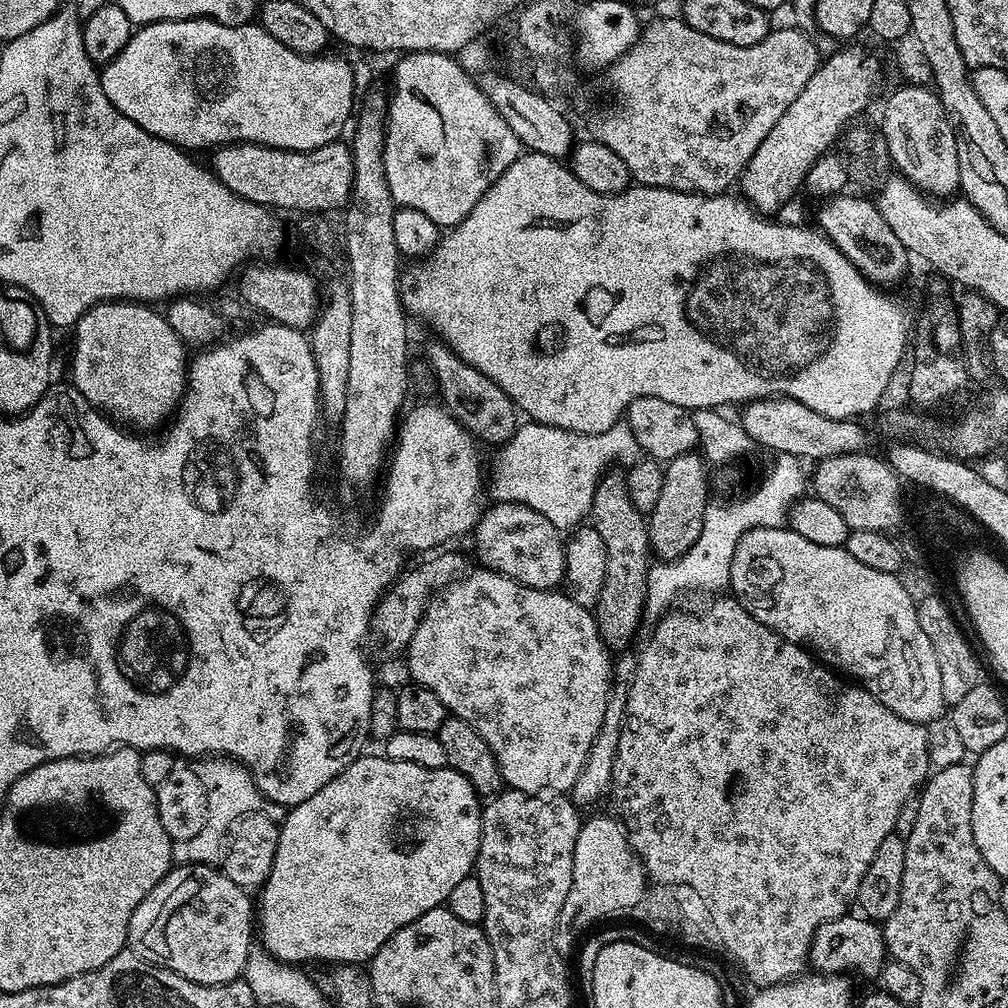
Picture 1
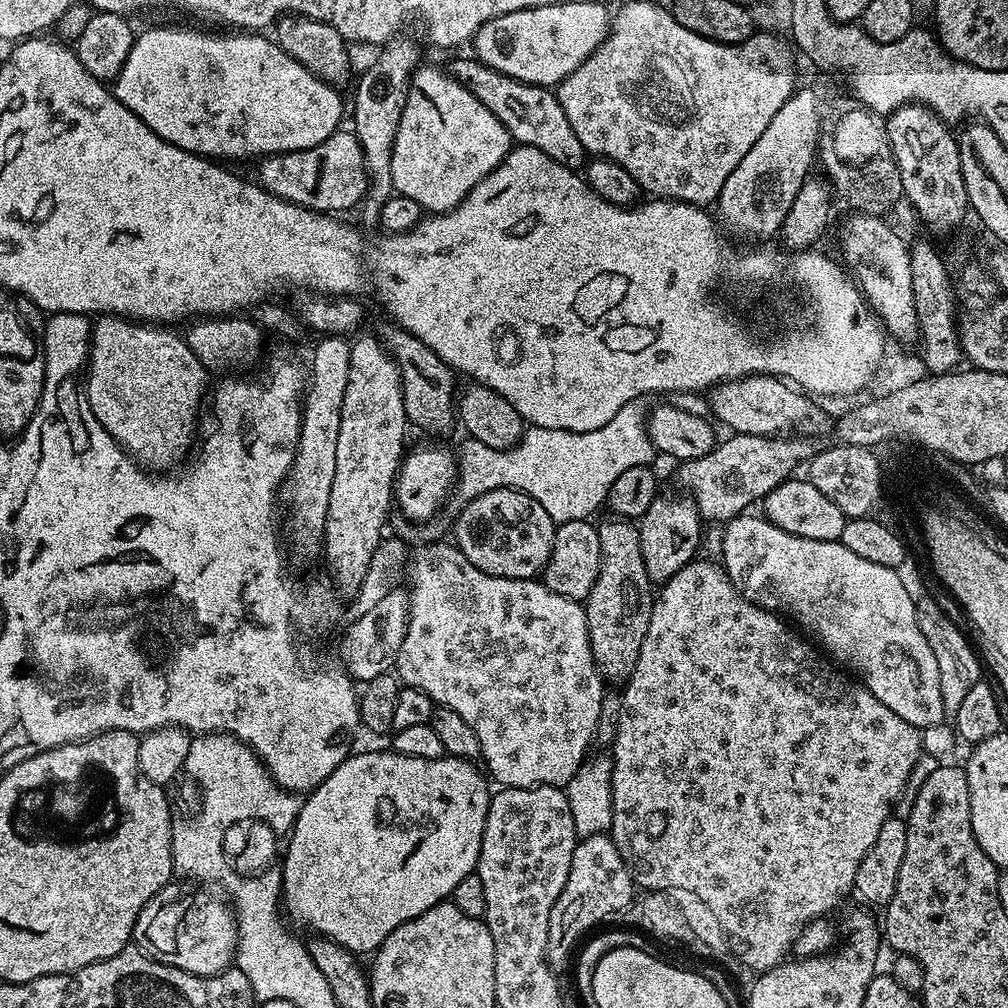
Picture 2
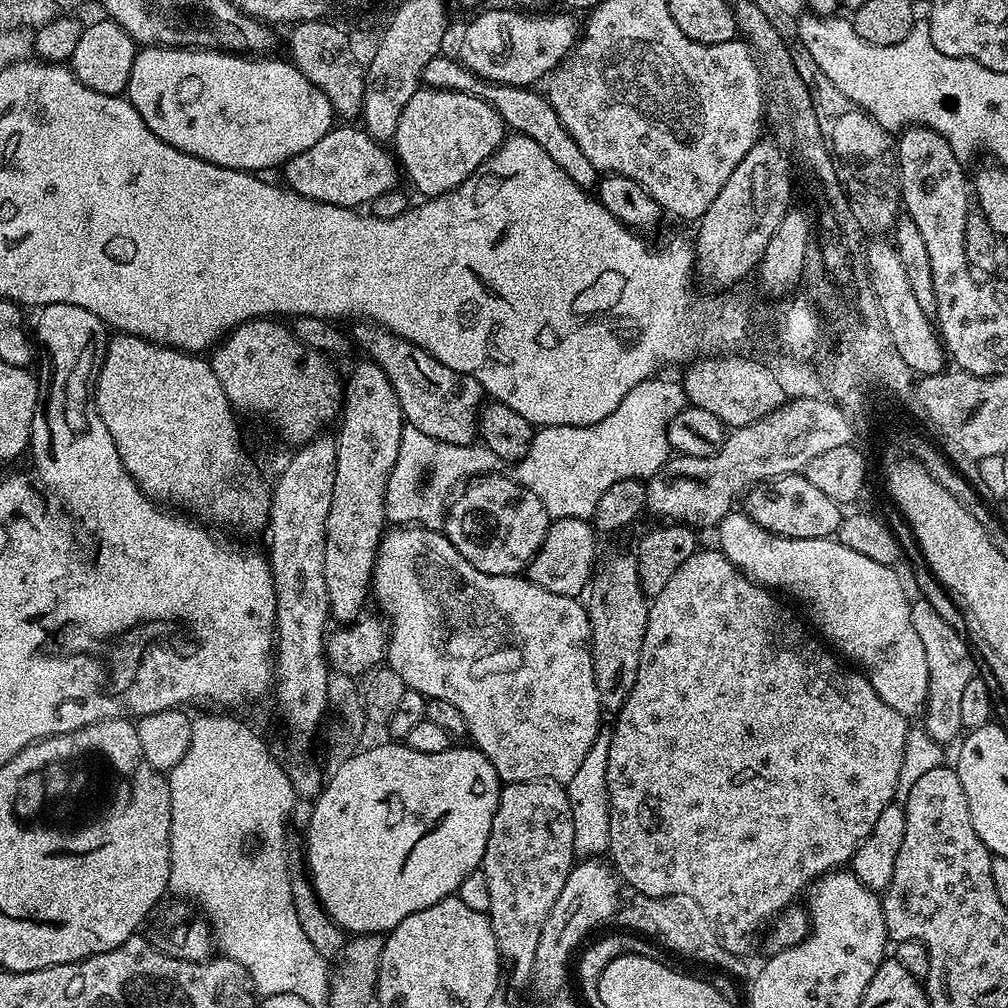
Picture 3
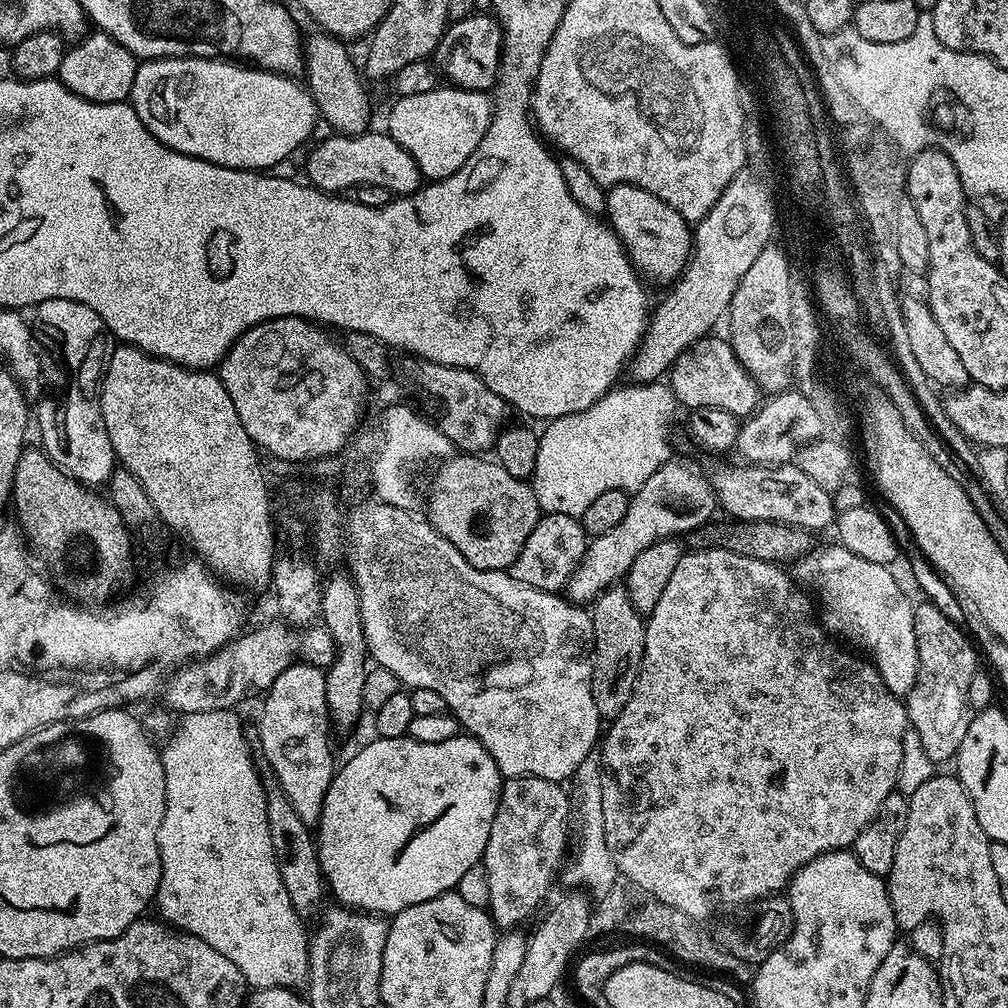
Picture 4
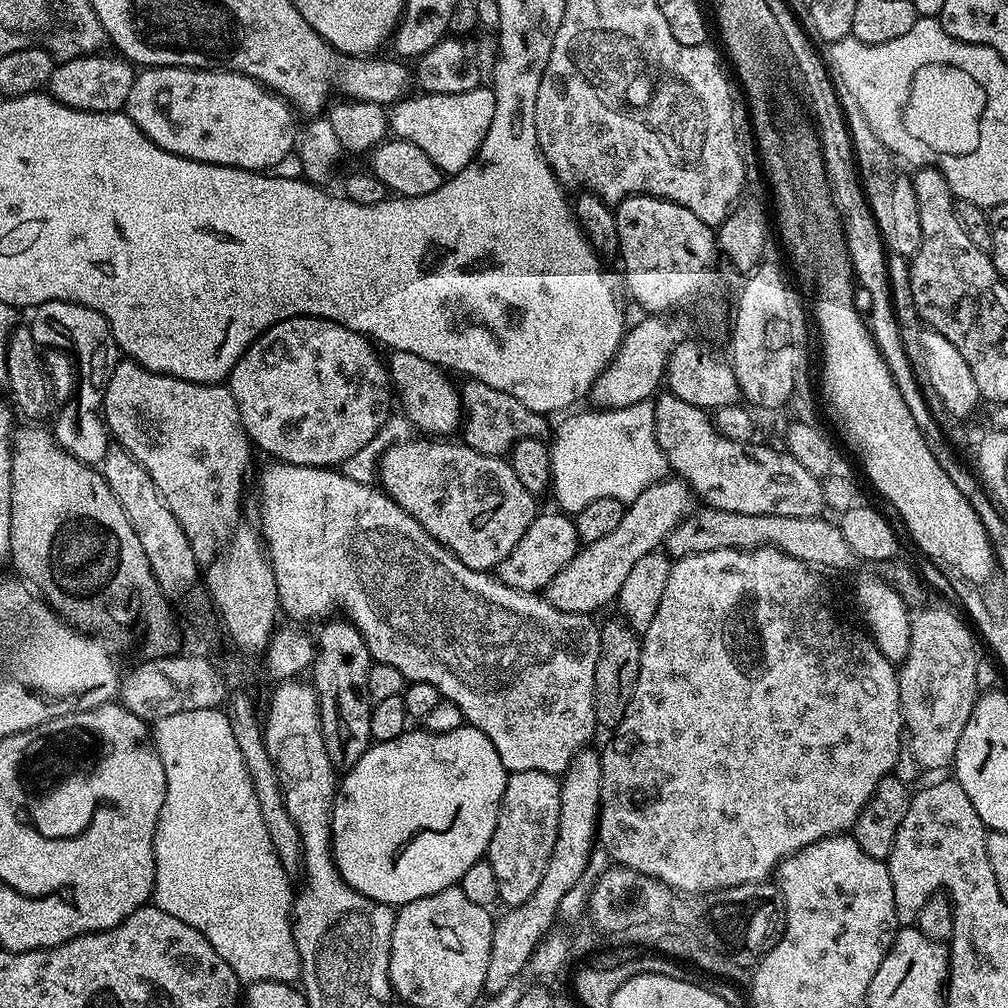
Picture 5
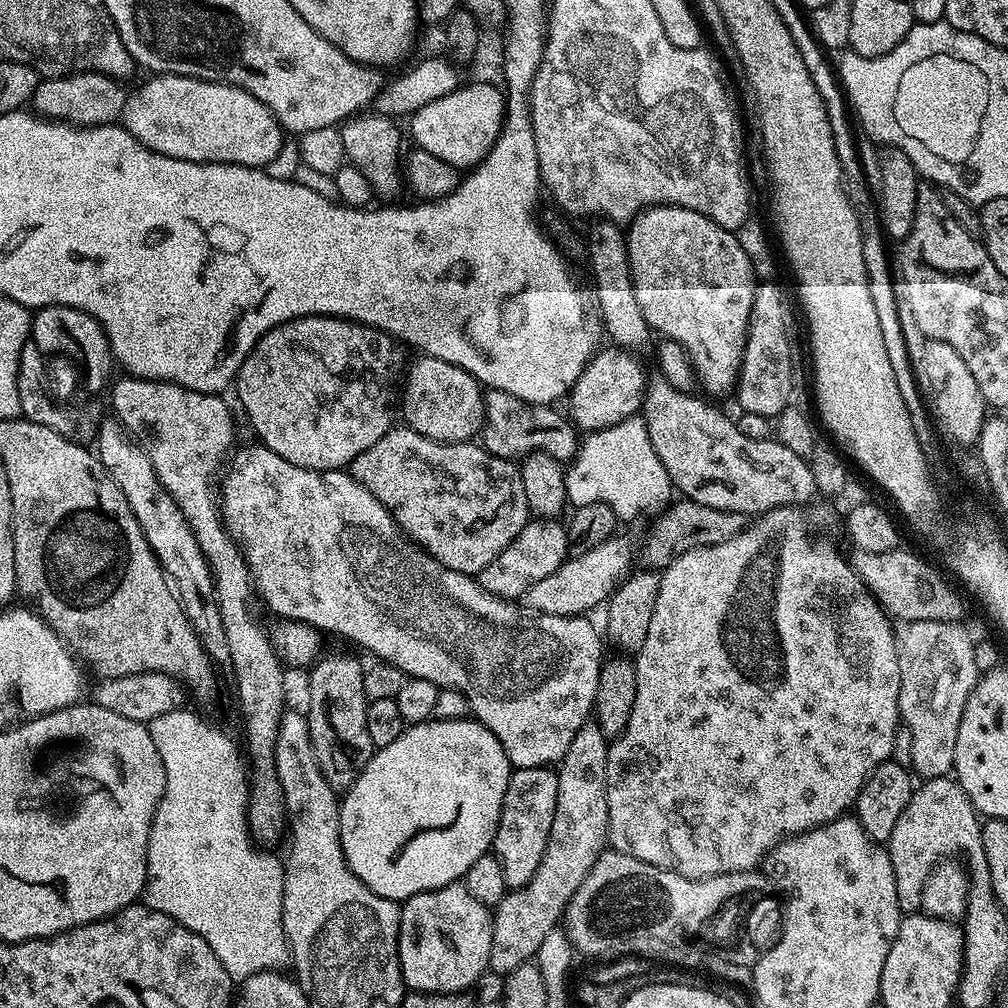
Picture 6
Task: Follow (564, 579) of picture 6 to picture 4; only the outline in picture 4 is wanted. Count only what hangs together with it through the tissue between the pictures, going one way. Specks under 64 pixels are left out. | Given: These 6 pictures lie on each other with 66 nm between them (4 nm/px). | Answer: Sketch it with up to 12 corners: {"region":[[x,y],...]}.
{"region":[[668,459],[626,518],[589,539],[567,599],[591,605],[659,540],[718,512],[711,479]]}

